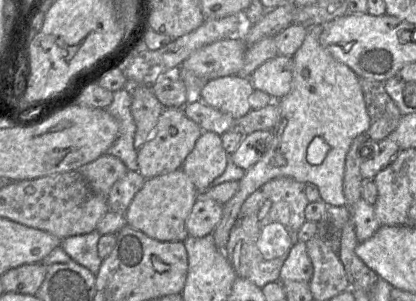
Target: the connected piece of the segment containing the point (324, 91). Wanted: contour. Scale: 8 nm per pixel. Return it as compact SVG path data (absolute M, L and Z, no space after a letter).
M322 27L308 28L306 37L292 56L292 85L288 94L275 99L280 119L273 129L270 148L238 181L235 195L223 204L223 214L213 231L218 249L224 250L230 231L244 201L259 187L276 177L290 177L315 184L327 205L344 206L345 158L353 139L370 126L360 78L346 64L336 60L320 43Z

